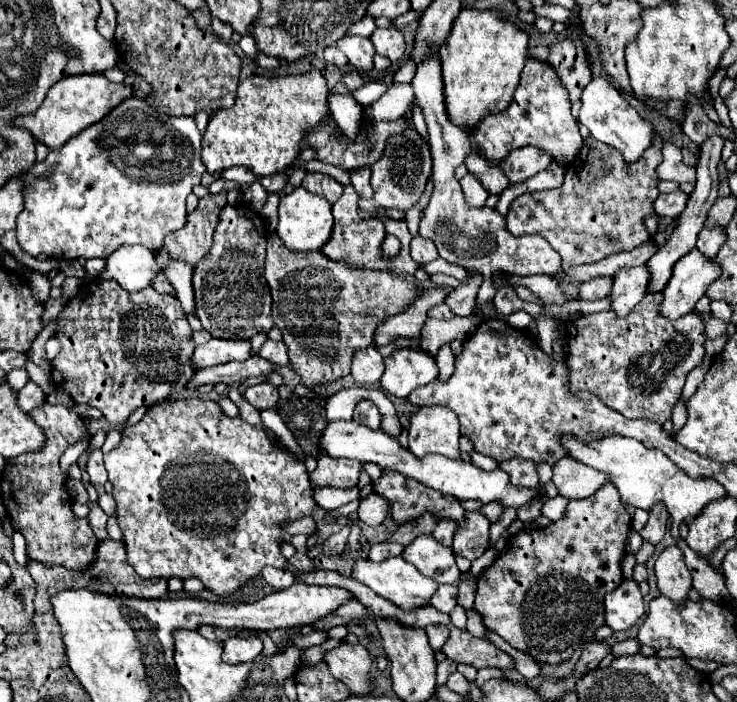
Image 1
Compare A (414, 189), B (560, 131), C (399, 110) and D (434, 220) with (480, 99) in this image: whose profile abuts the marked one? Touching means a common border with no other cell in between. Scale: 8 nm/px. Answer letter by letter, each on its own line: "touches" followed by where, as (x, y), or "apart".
A: apart
B: touches (512, 96)
C: apart
D: touches (444, 96)

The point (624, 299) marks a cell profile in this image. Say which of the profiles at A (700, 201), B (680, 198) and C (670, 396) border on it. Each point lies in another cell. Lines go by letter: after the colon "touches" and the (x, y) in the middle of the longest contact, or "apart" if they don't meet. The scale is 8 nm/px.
A: touches (651, 276)
B: apart
C: touches (630, 310)

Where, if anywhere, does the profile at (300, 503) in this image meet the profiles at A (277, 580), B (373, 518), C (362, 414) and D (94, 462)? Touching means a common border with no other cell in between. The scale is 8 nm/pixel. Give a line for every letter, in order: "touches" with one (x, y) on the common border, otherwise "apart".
A: touches (271, 566)
B: apart
C: apart
D: touches (105, 467)

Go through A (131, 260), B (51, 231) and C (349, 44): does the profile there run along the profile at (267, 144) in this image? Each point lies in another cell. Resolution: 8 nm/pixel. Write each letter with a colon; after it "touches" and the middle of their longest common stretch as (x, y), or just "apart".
A: apart
B: touches (200, 154)
C: apart

